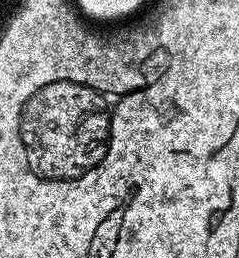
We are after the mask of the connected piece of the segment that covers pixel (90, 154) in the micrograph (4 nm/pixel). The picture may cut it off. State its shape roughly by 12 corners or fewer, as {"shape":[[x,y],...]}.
{"shape":[[40,88],[26,146],[46,174],[78,174],[106,150],[102,93]]}

